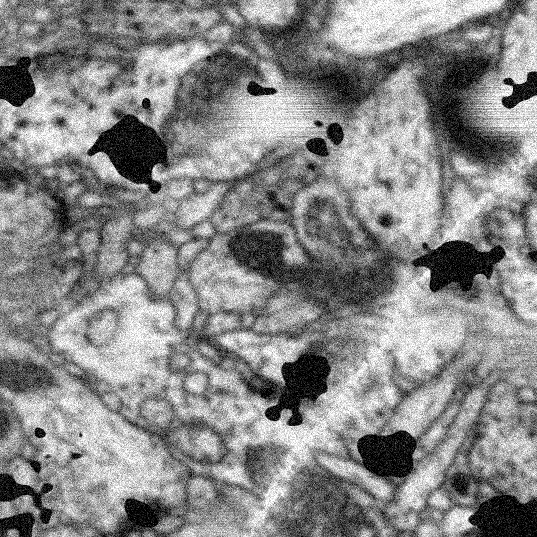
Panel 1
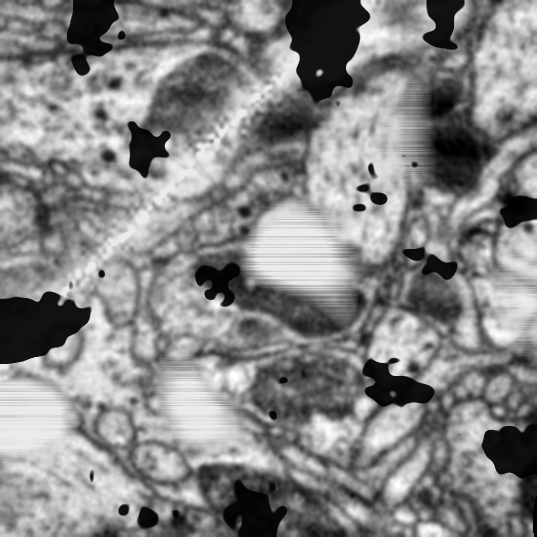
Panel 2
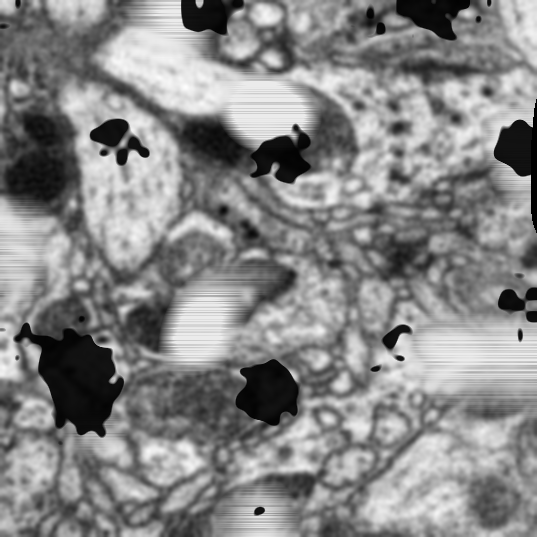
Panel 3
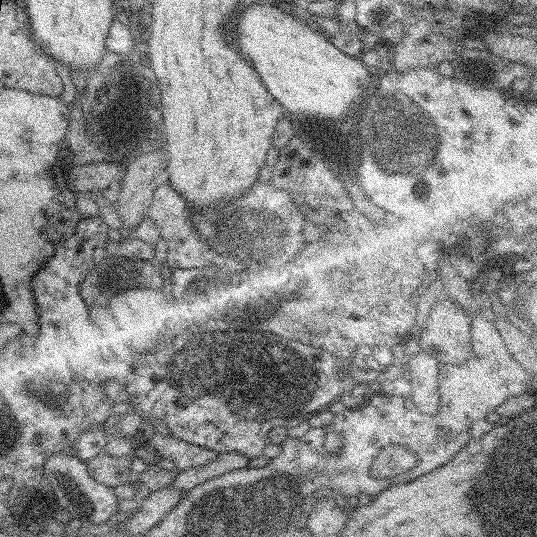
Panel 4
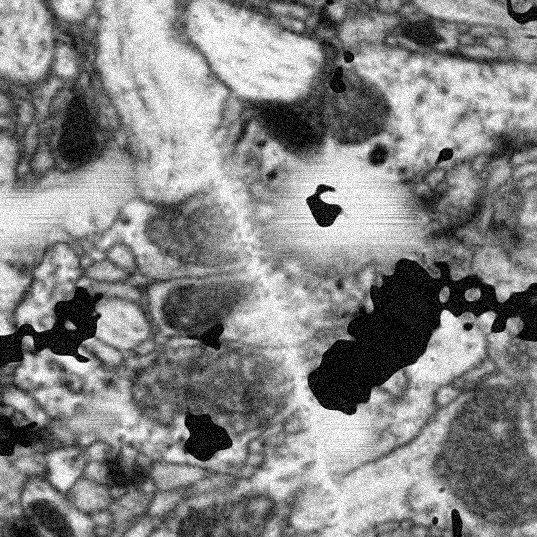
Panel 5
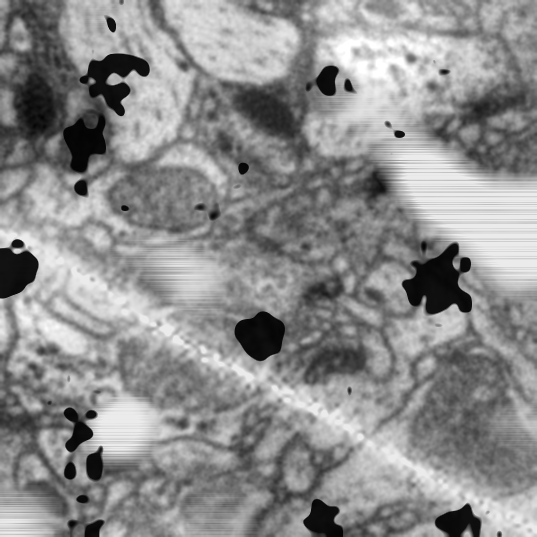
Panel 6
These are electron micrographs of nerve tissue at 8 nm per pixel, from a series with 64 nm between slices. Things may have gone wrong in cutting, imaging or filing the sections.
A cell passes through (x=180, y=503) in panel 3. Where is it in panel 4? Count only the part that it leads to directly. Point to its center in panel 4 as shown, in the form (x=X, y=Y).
(x=186, y=481)

